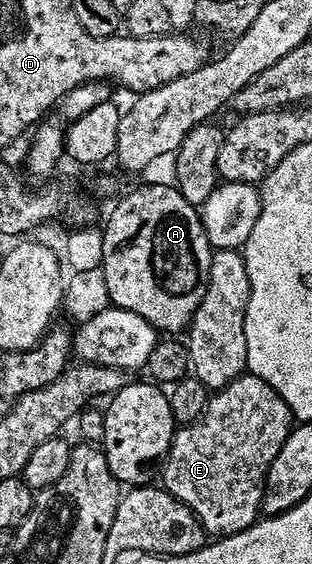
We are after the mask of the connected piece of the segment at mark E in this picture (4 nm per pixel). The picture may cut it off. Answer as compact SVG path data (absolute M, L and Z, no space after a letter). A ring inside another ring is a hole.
M251 374L238 376L224 388L209 395L206 410L193 424L177 427L172 433L172 444L162 461L162 487L199 518L200 525L209 537L219 538L238 534L256 523L261 515L267 471L293 427L292 411L288 409L286 402L282 402L274 386L266 386L262 378Z

